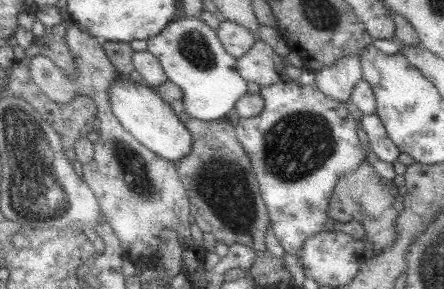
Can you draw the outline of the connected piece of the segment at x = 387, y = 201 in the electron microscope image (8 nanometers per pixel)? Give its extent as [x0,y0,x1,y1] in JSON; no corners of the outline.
[327,160,406,255]

